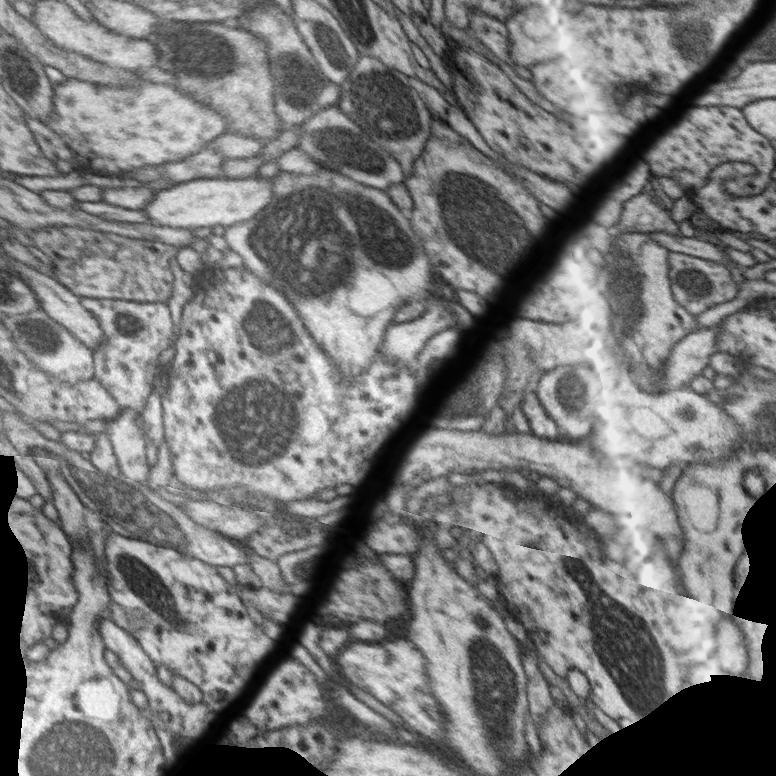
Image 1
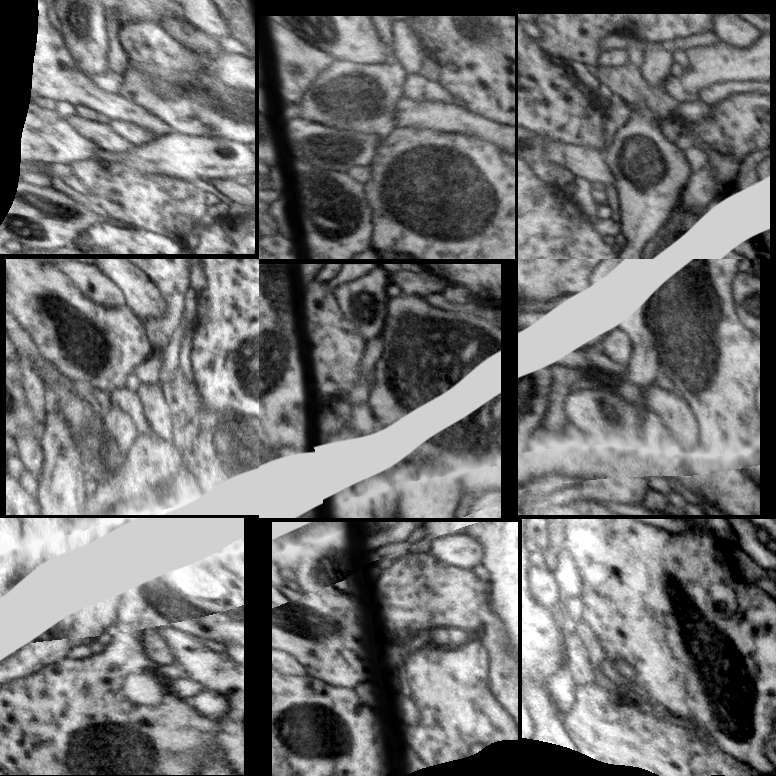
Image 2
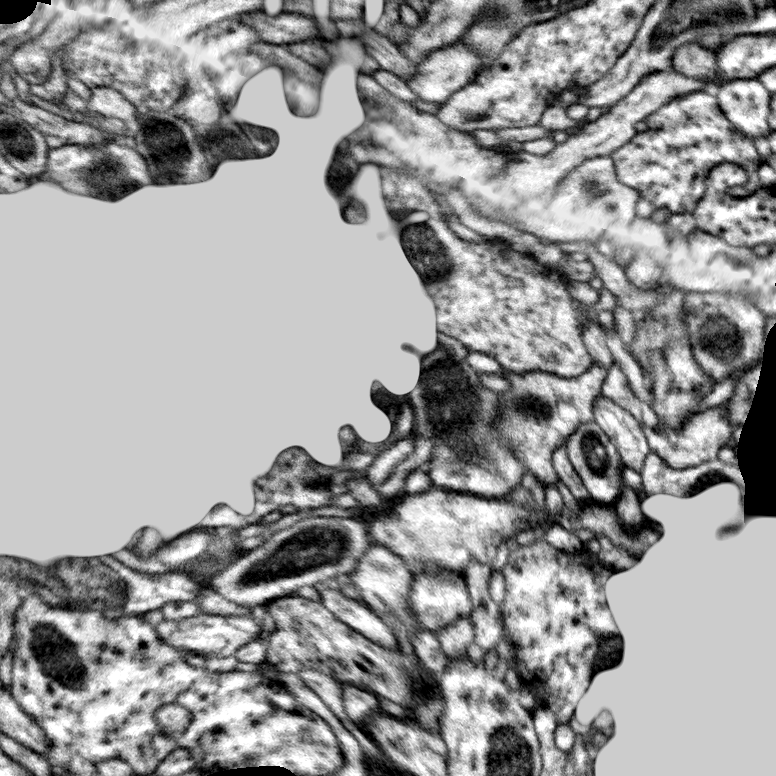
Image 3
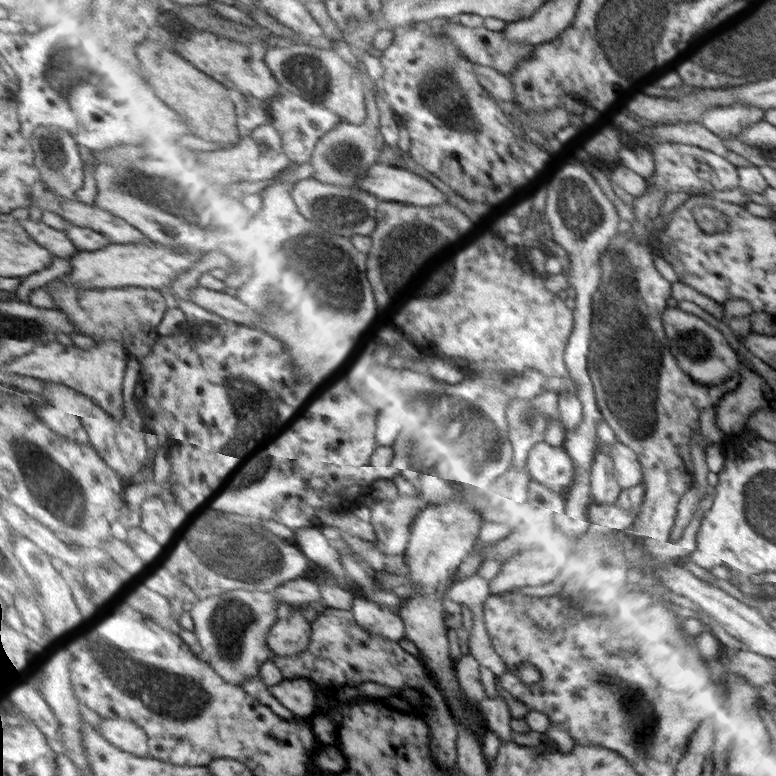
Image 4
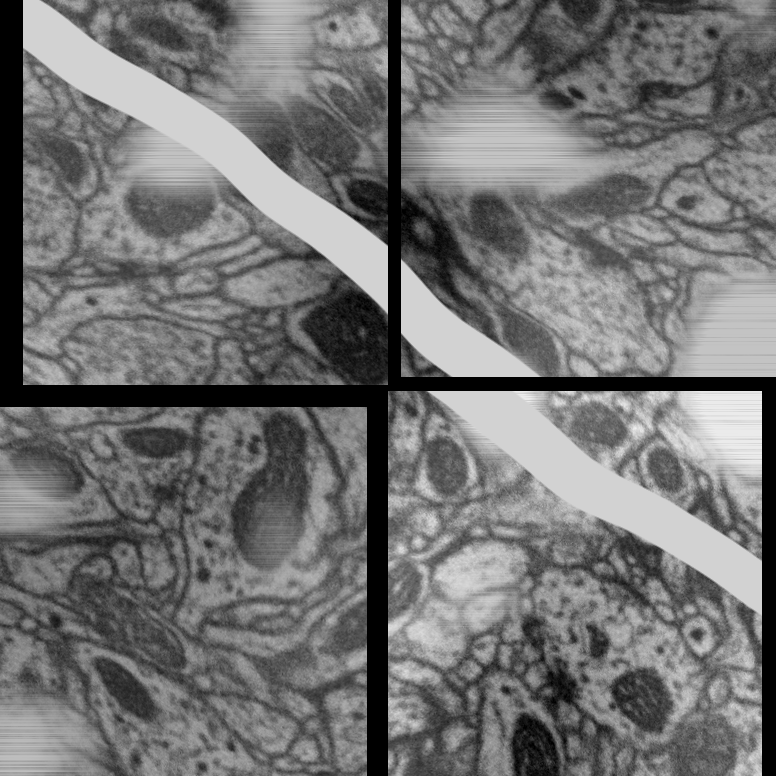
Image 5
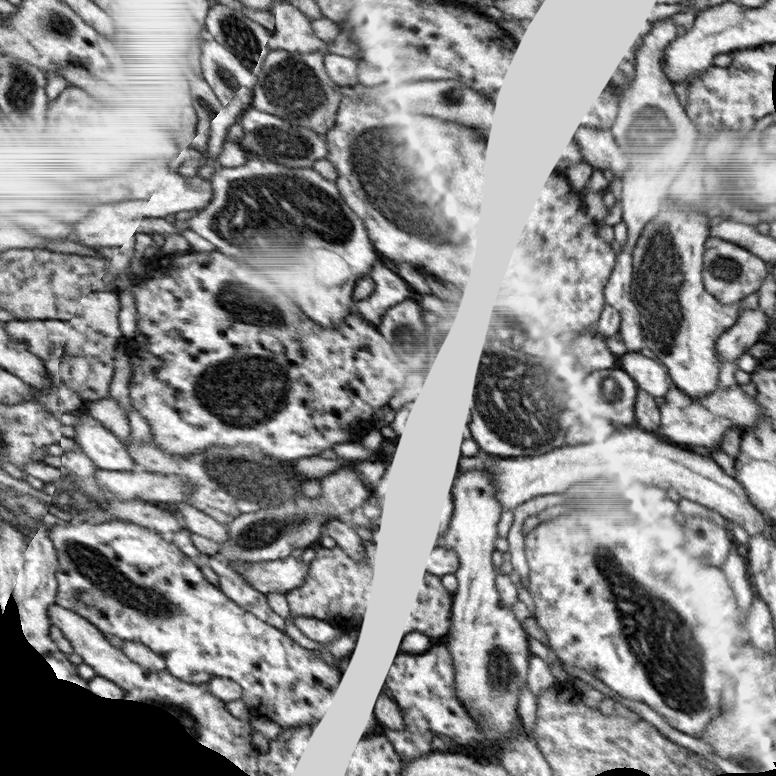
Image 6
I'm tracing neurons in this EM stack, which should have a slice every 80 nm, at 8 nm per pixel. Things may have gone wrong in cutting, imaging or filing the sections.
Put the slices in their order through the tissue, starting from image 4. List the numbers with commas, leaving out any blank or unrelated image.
4, 2, 6, 1, 3, 5

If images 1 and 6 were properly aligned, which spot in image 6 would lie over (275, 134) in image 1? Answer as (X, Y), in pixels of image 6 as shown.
(214, 136)

